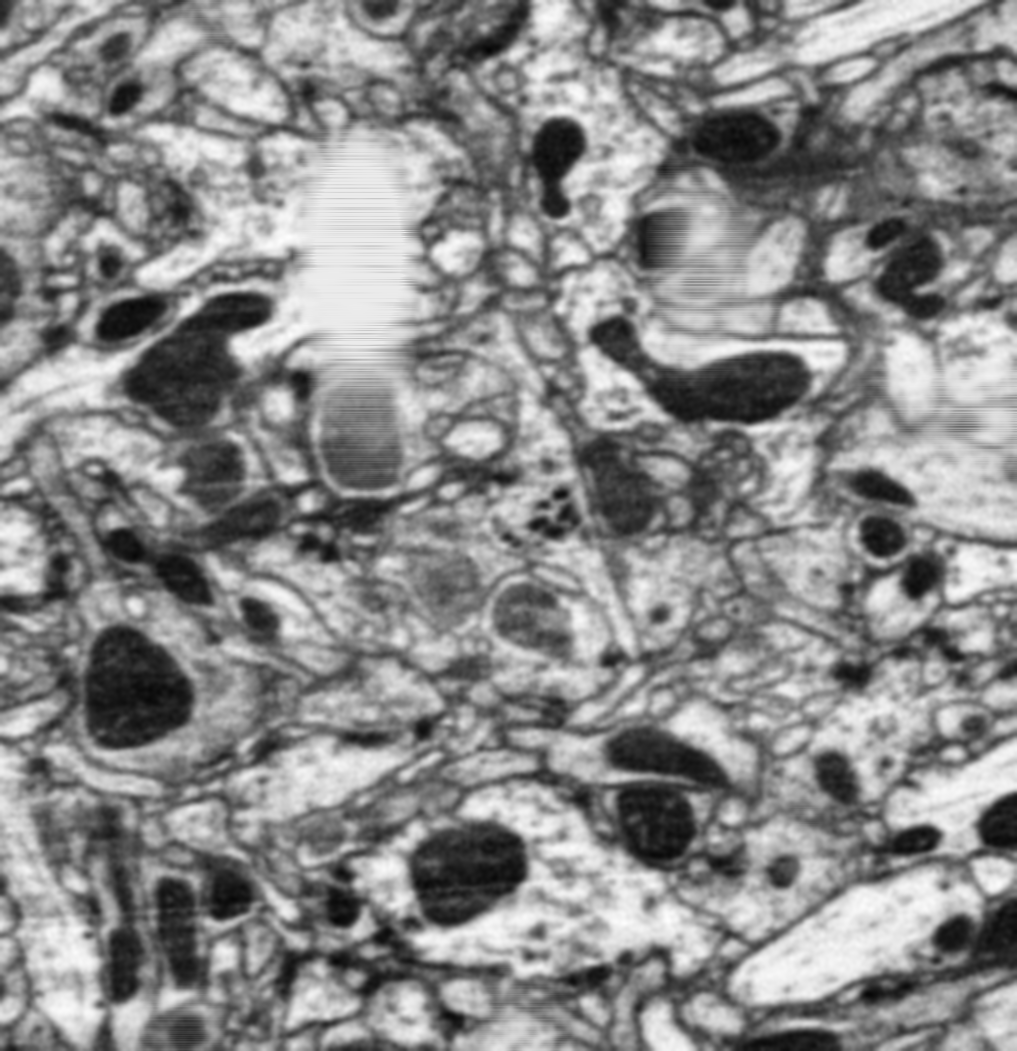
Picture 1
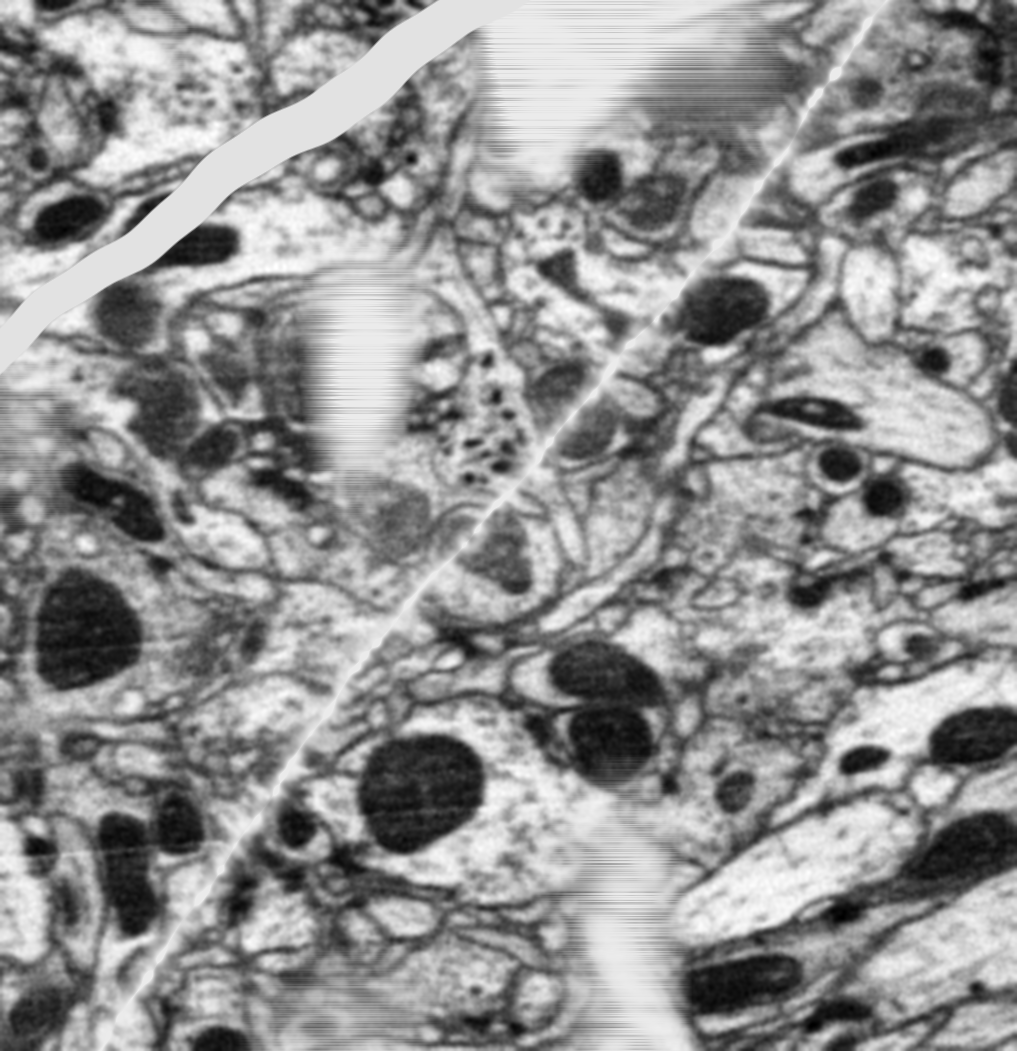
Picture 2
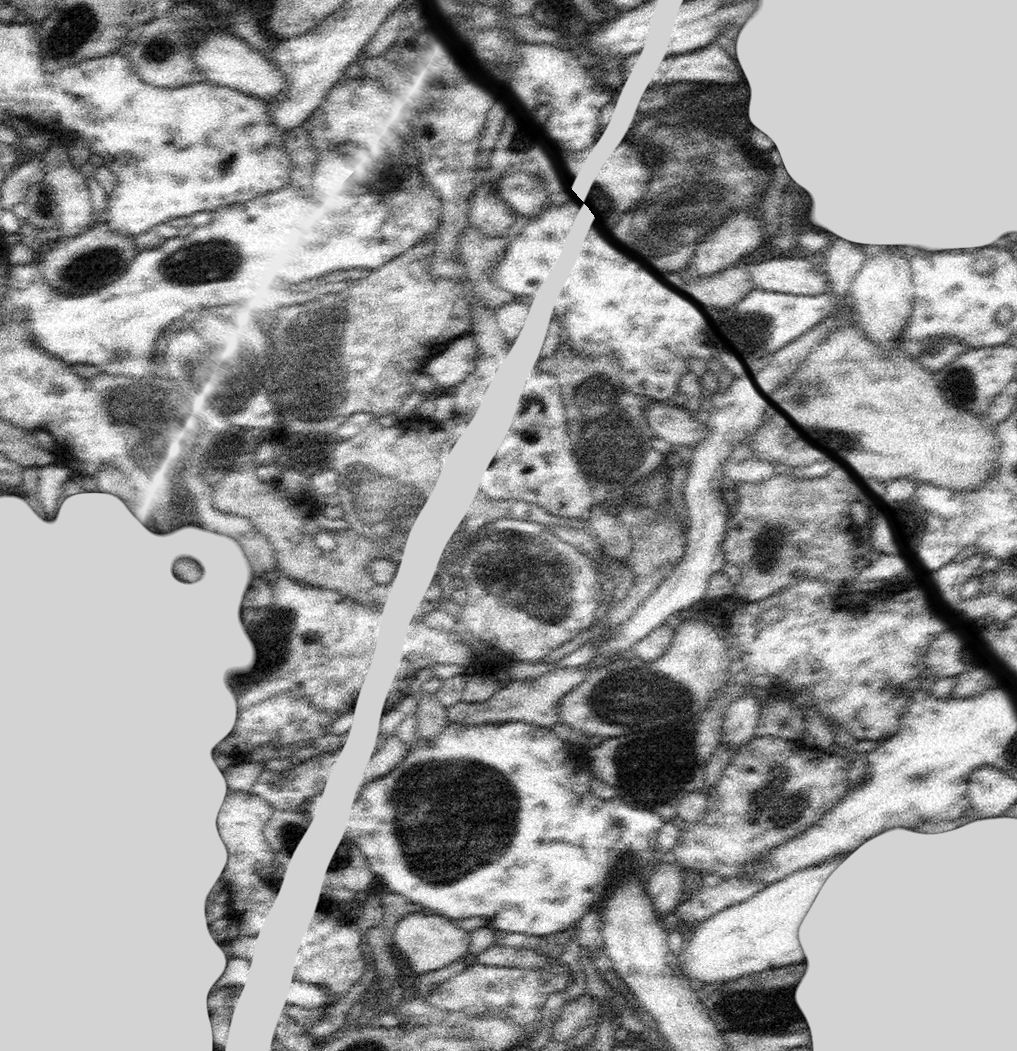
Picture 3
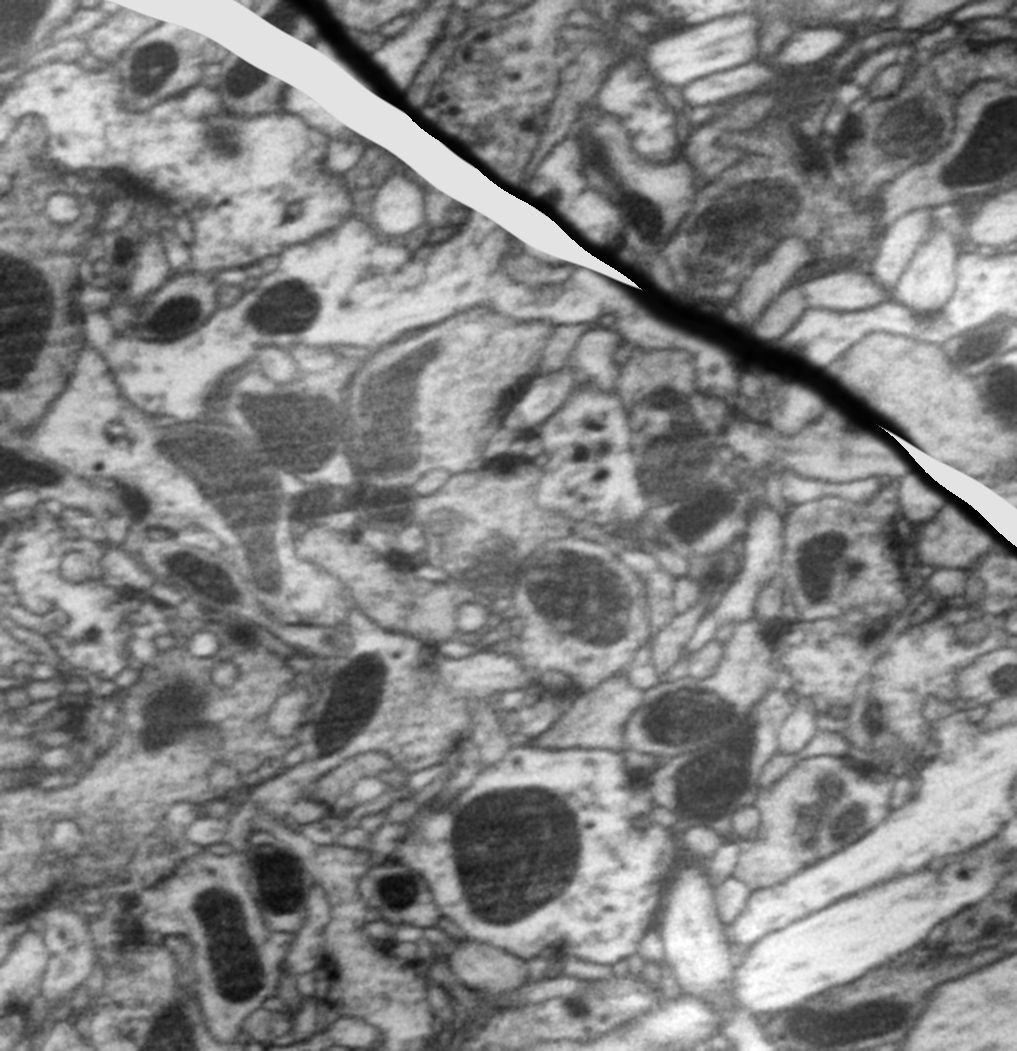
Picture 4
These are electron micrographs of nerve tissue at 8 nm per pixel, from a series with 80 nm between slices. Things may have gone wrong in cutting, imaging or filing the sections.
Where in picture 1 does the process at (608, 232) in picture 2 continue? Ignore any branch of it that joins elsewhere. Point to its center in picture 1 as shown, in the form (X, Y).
(694, 321)

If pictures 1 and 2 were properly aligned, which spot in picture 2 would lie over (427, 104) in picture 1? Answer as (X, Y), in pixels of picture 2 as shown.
(354, 5)

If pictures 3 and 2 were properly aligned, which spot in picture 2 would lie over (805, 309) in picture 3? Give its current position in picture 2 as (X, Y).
(796, 282)

